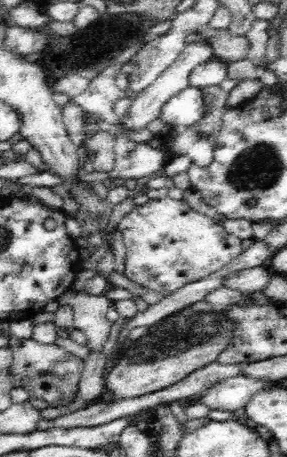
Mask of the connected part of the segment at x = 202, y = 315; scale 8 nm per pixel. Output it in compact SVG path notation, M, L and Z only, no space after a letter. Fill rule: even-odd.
M209 301L196 302L168 316L144 336L126 340L117 358L107 362L100 399L117 402L137 398L180 382L195 370L215 362L229 342L231 333L232 324Z

